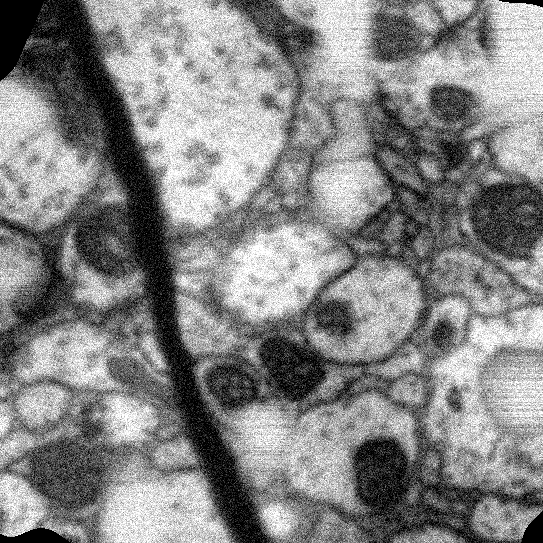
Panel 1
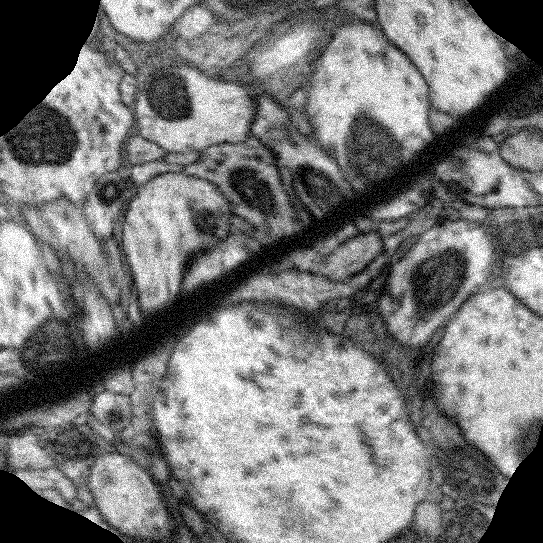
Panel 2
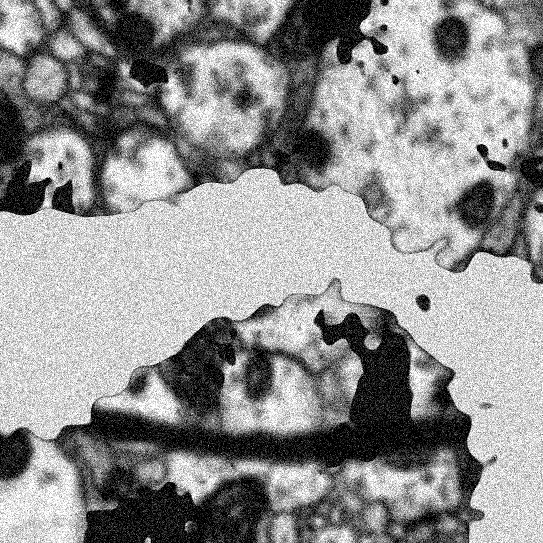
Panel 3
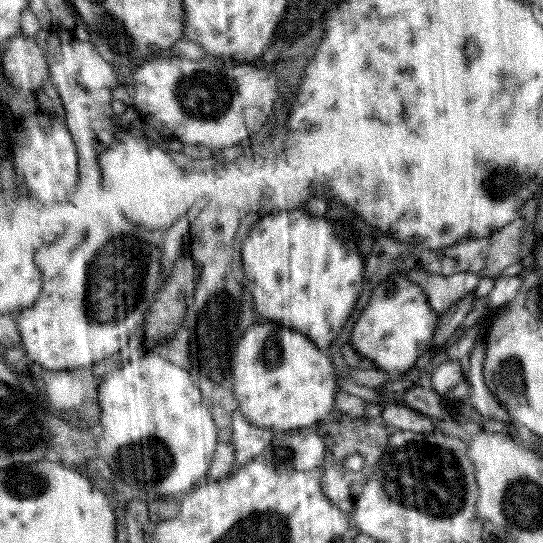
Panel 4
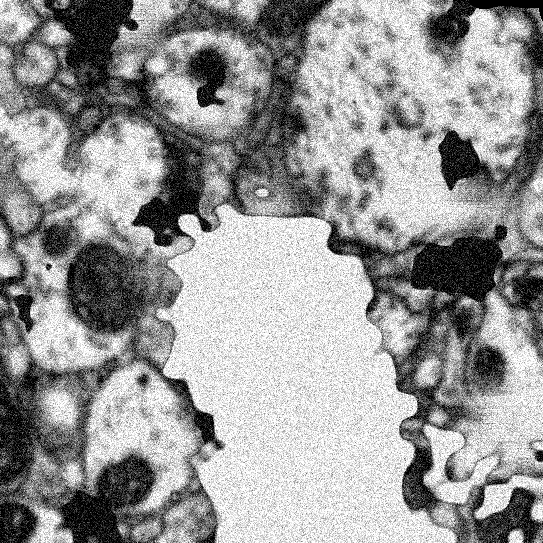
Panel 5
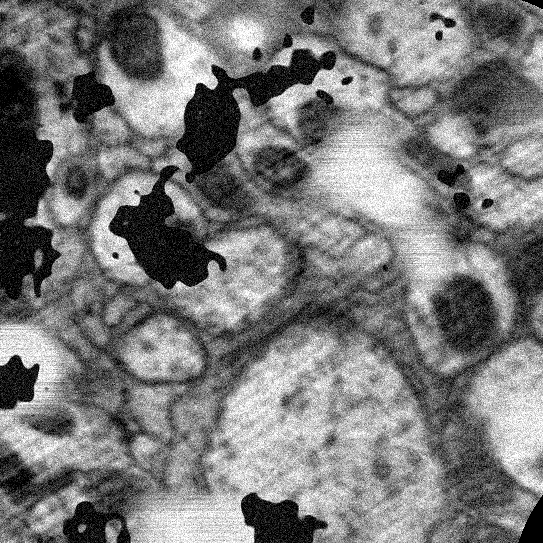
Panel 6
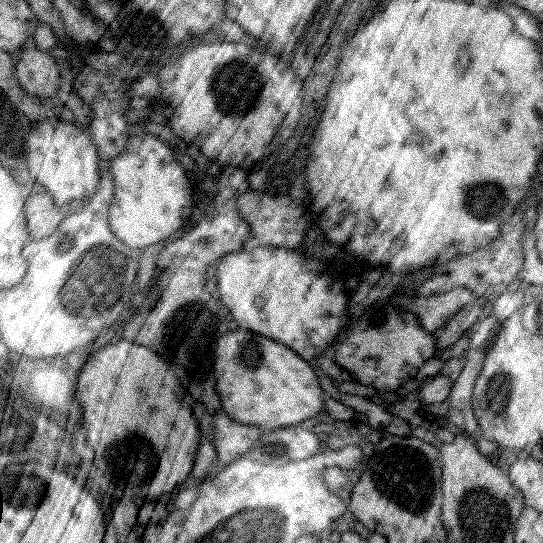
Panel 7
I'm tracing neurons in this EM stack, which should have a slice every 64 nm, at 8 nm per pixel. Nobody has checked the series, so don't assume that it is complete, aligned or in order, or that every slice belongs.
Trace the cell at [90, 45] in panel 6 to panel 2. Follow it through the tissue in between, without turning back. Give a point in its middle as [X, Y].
[126, 90]

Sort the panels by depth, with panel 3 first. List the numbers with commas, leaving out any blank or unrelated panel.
3, 5, 7, 4, 1, 6, 2

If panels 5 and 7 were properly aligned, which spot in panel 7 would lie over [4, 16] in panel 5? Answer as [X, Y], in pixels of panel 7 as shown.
[0, 19]

